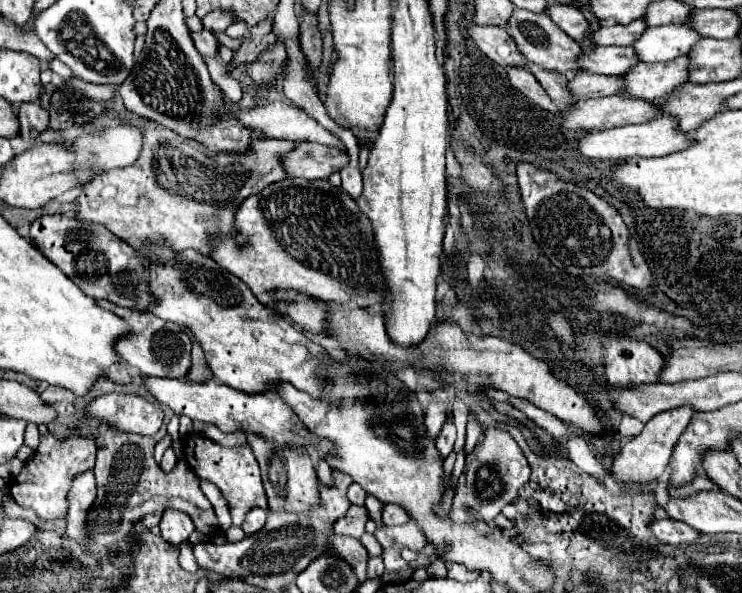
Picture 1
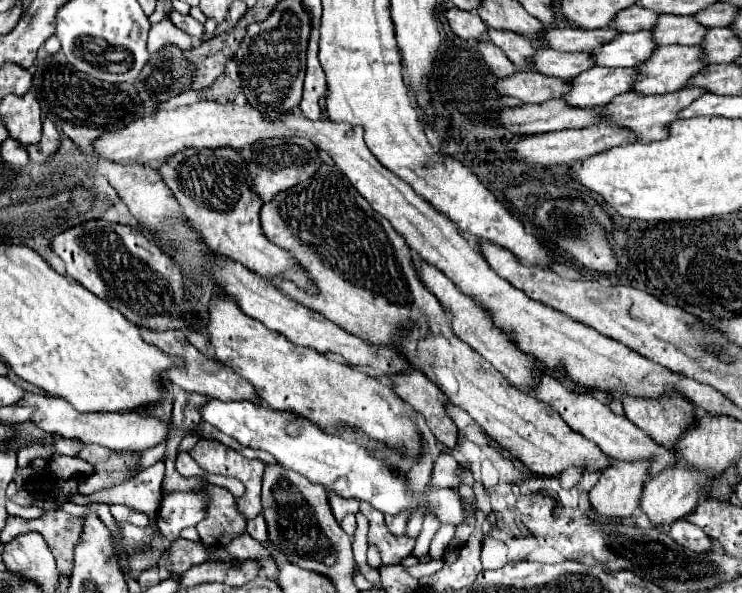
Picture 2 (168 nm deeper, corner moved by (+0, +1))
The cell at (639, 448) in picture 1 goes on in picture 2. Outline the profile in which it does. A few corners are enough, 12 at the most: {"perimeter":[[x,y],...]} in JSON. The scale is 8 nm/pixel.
{"perimeter":[[615,459],[589,491],[593,509],[631,517],[651,459]]}

